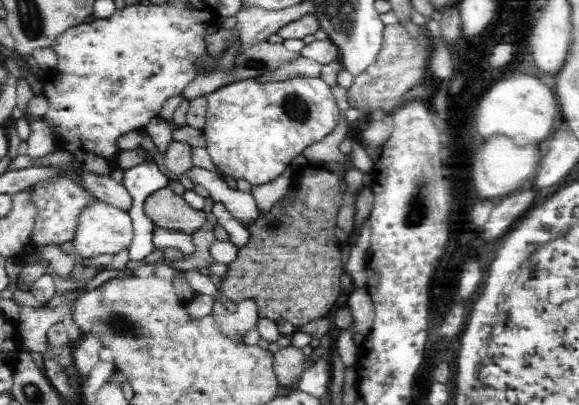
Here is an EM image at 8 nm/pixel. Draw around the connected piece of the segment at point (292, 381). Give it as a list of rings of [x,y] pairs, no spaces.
[[[292,345],[280,348],[274,353],[273,367],[277,374],[279,387],[296,389],[297,383],[304,373],[306,359],[302,350]]]

